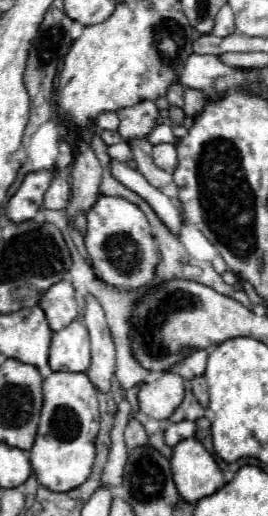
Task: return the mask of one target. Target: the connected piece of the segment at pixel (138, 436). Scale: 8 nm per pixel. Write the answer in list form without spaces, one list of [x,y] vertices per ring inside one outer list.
[[[131,418],[127,428],[125,428],[125,442],[129,448],[135,448],[135,446],[143,446],[147,444],[147,434],[145,434],[145,428],[141,426],[141,422],[137,418]]]

